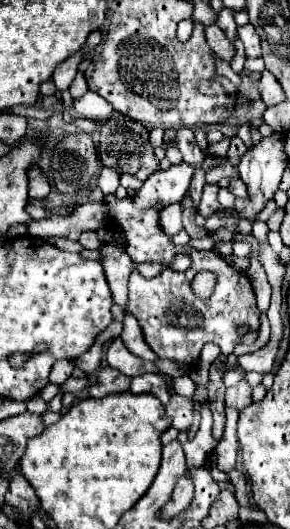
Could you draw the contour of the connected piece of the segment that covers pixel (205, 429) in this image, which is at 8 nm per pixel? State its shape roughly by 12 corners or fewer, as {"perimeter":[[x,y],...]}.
{"perimeter":[[209,402],[199,430],[183,444],[189,468],[203,468],[219,440],[213,438]]}

